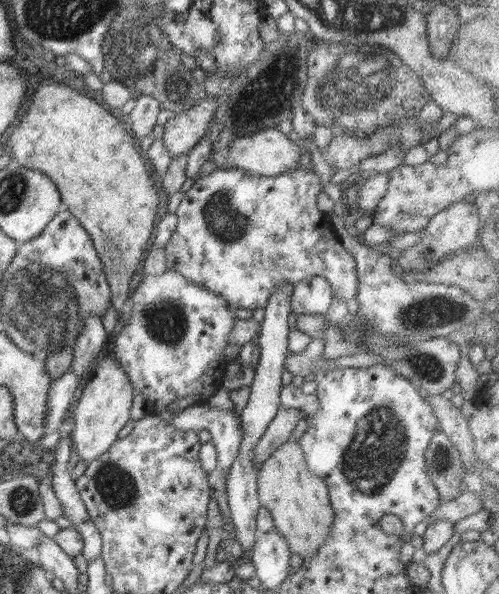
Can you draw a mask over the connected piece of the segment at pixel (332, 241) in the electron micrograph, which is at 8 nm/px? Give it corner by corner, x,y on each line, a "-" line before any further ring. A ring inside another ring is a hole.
307,163
273,177
224,167
214,169
207,176
199,175
175,211
178,225
164,249
168,270
179,273
193,285
220,295
232,311
264,308
279,283
297,285
311,277
323,277
335,295
350,309
355,309
359,285
357,265
354,257
343,248
327,215
317,208
317,198
323,189
319,181
319,175

